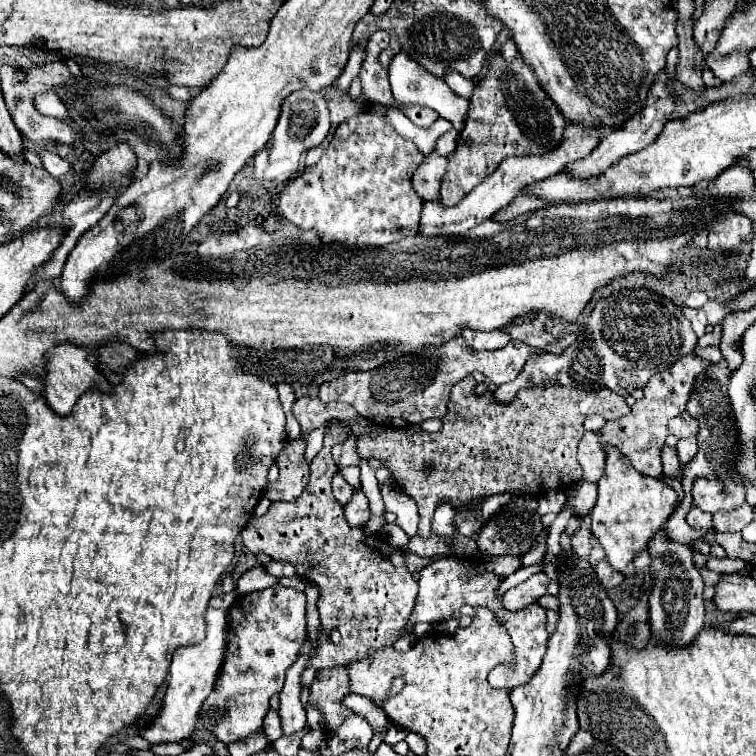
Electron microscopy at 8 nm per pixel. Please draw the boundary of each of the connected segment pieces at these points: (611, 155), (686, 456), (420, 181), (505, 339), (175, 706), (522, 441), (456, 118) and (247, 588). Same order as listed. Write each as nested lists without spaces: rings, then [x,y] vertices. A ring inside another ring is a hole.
[[[663,69],[663,71],[657,75],[657,79],[655,79],[655,83],[653,83],[653,87],[651,87],[651,91],[649,91],[647,103],[643,105],[643,111],[639,111],[639,115],[633,115],[633,117],[627,119],[627,123],[623,123],[619,129],[615,129],[615,131],[611,131],[609,135],[605,135],[603,141],[601,141],[587,157],[571,163],[571,167],[565,167],[563,173],[571,173],[571,175],[579,175],[579,177],[601,175],[607,167],[611,167],[611,163],[617,163],[621,157],[645,149],[645,147],[661,133],[663,125],[665,125],[665,123],[669,121],[669,117],[671,117],[671,111],[675,109],[675,99],[673,99],[675,95],[669,93],[669,85],[667,85],[665,77],[667,77],[667,71]]]
[[[691,437],[691,439],[679,439],[677,443],[677,453],[679,453],[679,459],[683,465],[687,465],[693,455],[697,453],[697,437]]]
[[[431,151],[423,163],[417,167],[417,171],[413,173],[413,187],[415,191],[425,199],[439,199],[439,187],[441,187],[441,179],[447,171],[447,157],[439,155],[437,151]]]
[[[465,328],[461,331],[461,336],[467,341],[467,345],[475,351],[479,351],[479,349],[501,349],[511,341],[503,329],[499,329],[499,331],[475,331]]]
[[[207,609],[205,623],[207,623],[207,633],[199,645],[179,647],[173,653],[173,661],[169,667],[169,683],[167,683],[161,711],[147,727],[139,729],[139,735],[149,743],[181,743],[189,739],[199,719],[199,709],[205,697],[215,687],[219,669],[223,665],[223,653],[227,643],[227,609]]]
[[[469,375],[465,379],[461,379],[453,391],[451,391],[451,399],[449,399],[449,409],[447,409],[447,415],[443,417],[443,427],[441,431],[437,433],[417,433],[417,435],[407,435],[403,429],[383,429],[381,435],[377,435],[375,439],[373,437],[359,437],[357,439],[357,451],[361,457],[371,457],[371,459],[379,459],[383,461],[383,467],[387,467],[393,475],[393,483],[397,483],[405,495],[413,497],[417,507],[419,507],[419,515],[421,515],[421,521],[419,521],[419,535],[423,537],[429,537],[431,533],[431,517],[433,517],[433,511],[435,507],[441,503],[441,501],[449,501],[455,509],[459,511],[465,511],[467,507],[473,509],[481,499],[489,497],[489,495],[497,495],[497,493],[533,493],[533,495],[541,495],[545,491],[563,491],[563,489],[569,489],[571,485],[575,485],[579,479],[581,479],[581,467],[577,463],[577,443],[579,439],[583,437],[583,421],[587,415],[593,415],[593,413],[599,413],[601,417],[605,419],[619,419],[623,415],[627,415],[631,411],[631,407],[625,403],[625,399],[609,389],[599,389],[599,391],[585,391],[585,389],[571,389],[571,387],[561,387],[561,385],[553,385],[553,383],[547,383],[547,385],[535,385],[535,387],[529,387],[529,389],[521,389],[519,395],[515,397],[513,403],[507,403],[507,405],[499,405],[493,401],[493,395],[491,393],[485,393],[485,395],[473,395],[473,389],[475,389],[475,379]],[[427,463],[433,465],[433,469],[427,469]]]
[[[397,53],[395,59],[391,59],[389,63],[389,83],[391,83],[391,91],[397,103],[403,105],[427,105],[431,109],[435,109],[439,116],[452,122],[453,128],[460,133],[464,127],[464,122],[469,109],[469,99],[463,99],[459,95],[455,95],[443,79],[431,75],[429,71],[423,71],[423,67],[419,67],[419,63],[415,63],[415,59],[411,59],[411,55],[403,55]]]
[[[259,565],[259,567],[253,567],[253,569],[245,571],[245,573],[239,577],[235,593],[237,593],[237,595],[247,595],[247,593],[253,593],[253,591],[263,591],[263,589],[267,589],[267,587],[273,587],[275,583],[277,583],[277,577],[267,575],[267,573],[265,573],[265,567]]]

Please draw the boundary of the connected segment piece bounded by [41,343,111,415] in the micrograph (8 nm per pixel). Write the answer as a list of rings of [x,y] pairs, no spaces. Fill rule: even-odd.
[[[61,343],[61,345],[55,345],[51,351],[47,351],[45,359],[47,359],[47,373],[41,377],[45,385],[45,399],[49,407],[57,411],[57,415],[69,415],[77,399],[81,397],[81,393],[87,391],[91,385],[99,387],[101,391],[111,391],[111,385],[97,371],[95,355],[87,349],[75,347],[71,343]]]

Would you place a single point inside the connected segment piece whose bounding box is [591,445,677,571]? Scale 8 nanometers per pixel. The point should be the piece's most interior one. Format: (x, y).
(630, 507)

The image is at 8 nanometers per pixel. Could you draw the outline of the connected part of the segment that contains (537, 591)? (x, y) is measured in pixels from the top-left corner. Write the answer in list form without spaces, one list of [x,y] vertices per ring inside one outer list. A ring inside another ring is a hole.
[[[535,573],[529,581],[525,581],[525,583],[517,585],[517,587],[509,589],[509,591],[503,595],[501,603],[503,603],[503,607],[507,607],[509,611],[519,611],[519,609],[535,603],[541,595],[545,595],[545,593],[547,593],[547,583],[549,583],[547,575]]]

